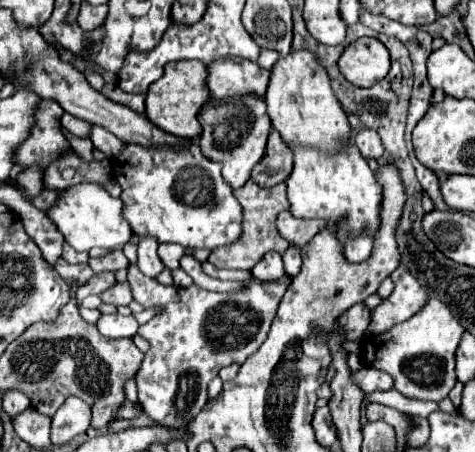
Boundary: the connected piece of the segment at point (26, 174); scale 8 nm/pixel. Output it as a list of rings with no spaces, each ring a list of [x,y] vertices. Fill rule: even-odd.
[[[31,166],[31,168],[23,170],[23,172],[17,176],[17,184],[23,186],[25,198],[27,198],[29,202],[31,202],[33,198],[37,198],[37,192],[41,192],[41,186],[43,186],[41,178],[43,178],[43,172],[41,172],[39,166]]]

